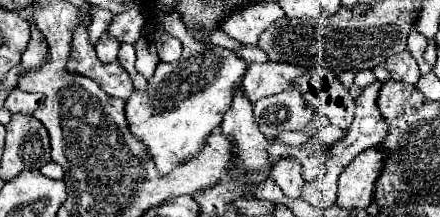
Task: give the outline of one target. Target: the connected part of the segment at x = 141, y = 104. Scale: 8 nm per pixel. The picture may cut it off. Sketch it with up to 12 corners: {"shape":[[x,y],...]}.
{"shape":[[177,33],[125,101],[161,177],[201,153],[247,69]]}

